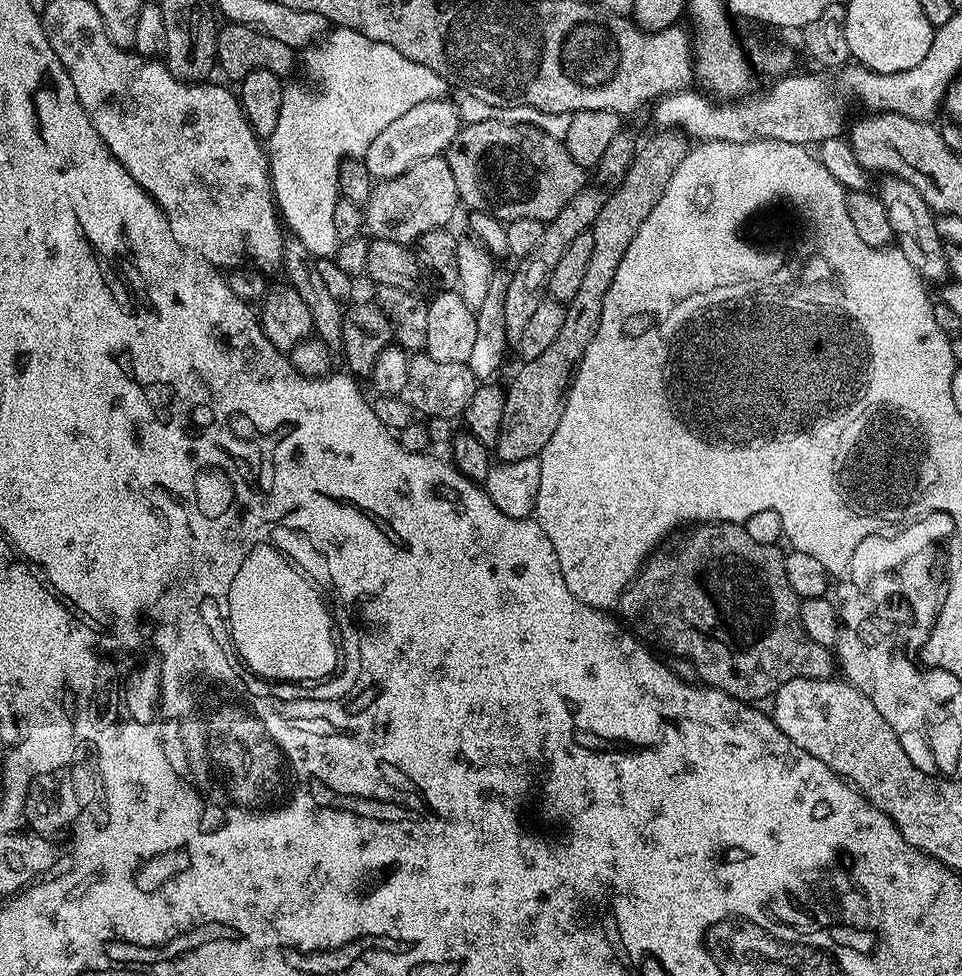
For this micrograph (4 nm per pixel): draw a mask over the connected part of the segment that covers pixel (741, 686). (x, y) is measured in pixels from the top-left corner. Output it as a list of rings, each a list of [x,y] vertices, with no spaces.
[[[723,522],[697,524],[689,532],[692,533],[685,540],[678,541],[673,548],[665,547],[663,550],[653,552],[648,557],[646,563],[641,567],[640,573],[629,582],[628,588],[620,596],[619,619],[645,645],[651,646],[653,649],[661,648],[662,651],[669,652],[672,656],[681,656],[682,659],[689,660],[692,663],[693,670],[700,675],[699,683],[701,685],[722,690],[737,702],[760,702],[756,700],[764,699],[767,701],[783,684],[794,678],[833,679],[838,668],[837,661],[829,649],[818,646],[818,642],[810,639],[802,626],[802,618],[800,617],[802,601],[799,596],[794,594],[794,590],[790,590],[790,582],[786,579],[785,553],[783,551],[779,552],[781,549],[775,544],[762,546],[758,542],[754,542],[754,538],[750,538],[750,534],[746,534],[743,524],[726,524]]]

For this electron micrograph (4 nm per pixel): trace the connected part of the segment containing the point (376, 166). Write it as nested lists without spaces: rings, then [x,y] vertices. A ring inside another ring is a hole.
[[[448,98],[427,100],[414,106],[414,110],[406,110],[406,114],[394,118],[394,122],[390,122],[390,126],[386,126],[386,130],[382,130],[374,142],[370,142],[362,161],[373,181],[398,178],[398,174],[410,170],[410,166],[431,156],[447,153],[462,127],[460,112],[450,101]]]

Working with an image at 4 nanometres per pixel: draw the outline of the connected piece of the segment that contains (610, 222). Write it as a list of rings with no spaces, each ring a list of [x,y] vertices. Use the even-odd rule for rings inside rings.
[[[660,134],[657,140],[650,141],[641,152],[639,149],[633,155],[632,164],[620,179],[619,185],[611,189],[612,196],[610,192],[598,218],[592,223],[590,231],[594,238],[594,254],[590,254],[590,263],[586,265],[586,275],[582,278],[578,294],[574,294],[574,298],[567,301],[558,338],[554,338],[550,350],[546,350],[538,358],[521,363],[516,381],[507,385],[500,433],[494,445],[497,461],[509,464],[539,457],[546,442],[550,442],[550,434],[558,430],[558,422],[562,422],[564,401],[568,398],[568,386],[580,360],[586,354],[586,346],[590,346],[598,330],[606,290],[610,290],[614,274],[630,242],[634,242],[642,222],[646,222],[646,214],[650,214],[650,210],[658,206],[658,198],[662,198],[678,162],[682,162],[689,147],[689,141],[679,135]]]

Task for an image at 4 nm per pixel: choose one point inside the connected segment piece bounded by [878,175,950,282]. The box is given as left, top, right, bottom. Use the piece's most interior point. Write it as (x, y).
(913, 224)

